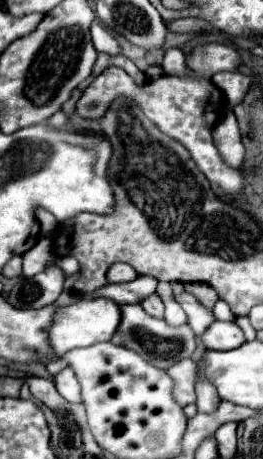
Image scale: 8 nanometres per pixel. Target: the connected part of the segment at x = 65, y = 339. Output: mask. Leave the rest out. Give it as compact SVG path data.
M83 297L79 301L75 301L73 305L67 305L65 309L59 309L51 331L49 331L49 341L53 347L53 357L43 357L41 363L49 363L57 357L61 357L63 353L77 349L77 347L89 347L95 345L99 341L111 341L111 337L115 335L117 327L121 323L121 309L115 301L111 299L95 299L95 297Z

